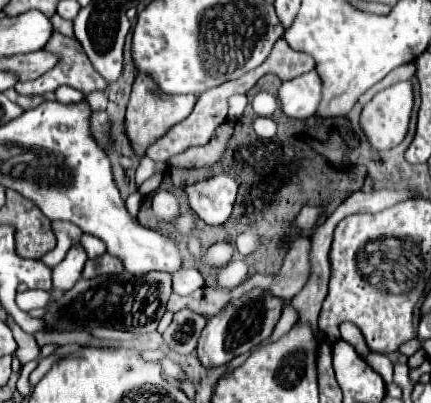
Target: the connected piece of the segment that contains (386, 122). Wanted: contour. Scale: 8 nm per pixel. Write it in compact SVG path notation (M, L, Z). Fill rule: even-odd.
M409 80L405 82L397 82L385 90L381 90L379 94L375 94L375 98L363 108L361 112L361 128L367 134L371 146L375 150L391 150L397 144L403 142L407 130L409 130L409 120L411 120L411 112L413 112L413 104L415 104L415 94L413 94L413 84Z

